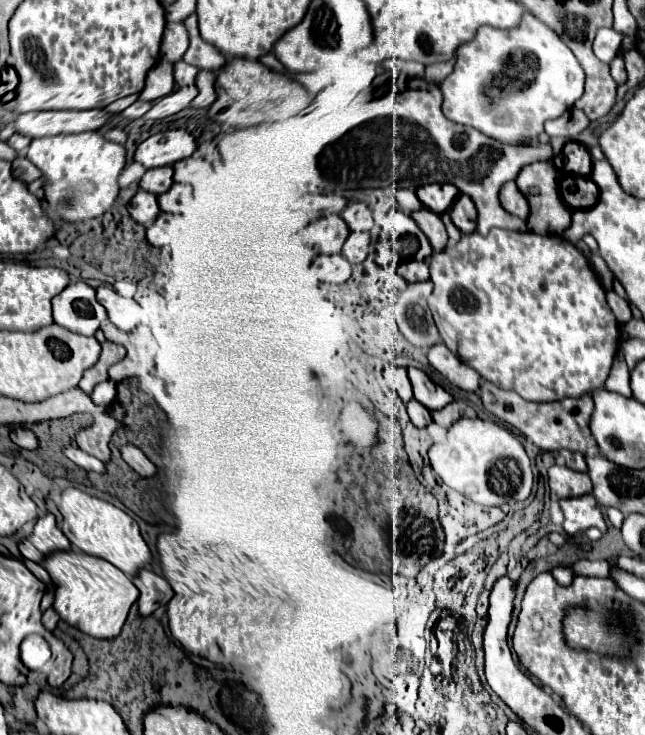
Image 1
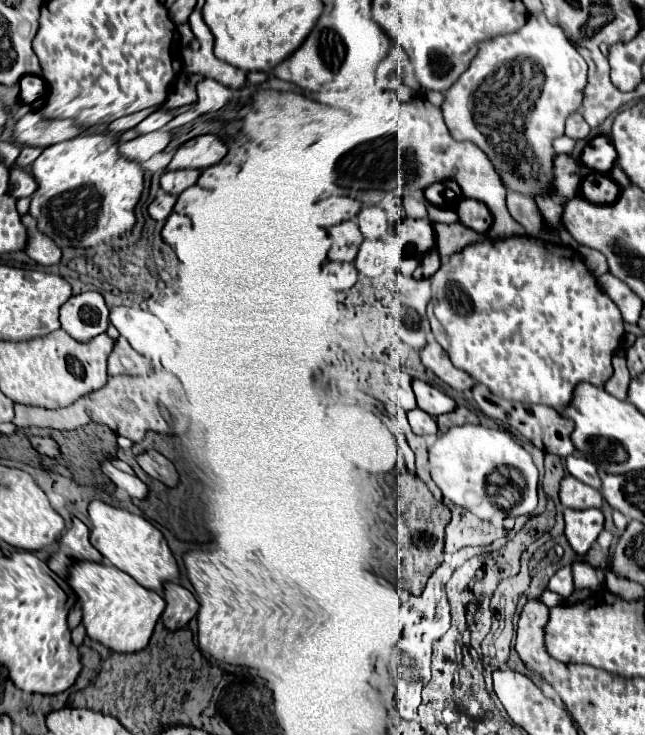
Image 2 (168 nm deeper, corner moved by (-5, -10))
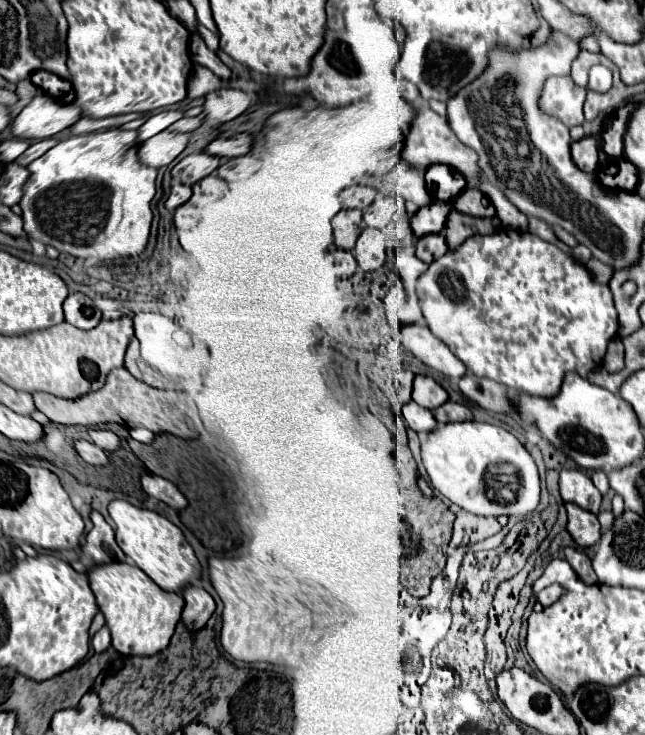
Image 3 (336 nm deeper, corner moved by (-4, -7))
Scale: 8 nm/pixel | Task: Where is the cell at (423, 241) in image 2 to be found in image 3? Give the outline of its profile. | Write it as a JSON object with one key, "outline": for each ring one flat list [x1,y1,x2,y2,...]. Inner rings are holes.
{"outline":[[440,201,436,205,418,209,416,215,410,219,412,233,416,237,424,237,428,233,440,233,444,229,448,211,450,211,450,203,440,203]]}

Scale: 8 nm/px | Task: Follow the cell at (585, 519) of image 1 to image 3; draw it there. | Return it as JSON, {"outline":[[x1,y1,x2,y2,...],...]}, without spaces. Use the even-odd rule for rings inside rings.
{"outline":[[566,503,568,511,568,533,580,547,592,547,600,539,600,523,594,513,584,511,574,503]]}

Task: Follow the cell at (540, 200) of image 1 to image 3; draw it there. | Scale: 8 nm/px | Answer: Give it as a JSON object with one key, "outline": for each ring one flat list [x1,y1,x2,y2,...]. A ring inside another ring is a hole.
{"outline":[[584,137,578,143,572,143,572,161,574,165,584,171,584,173,592,173,598,165,598,153,600,153,600,145,596,137]]}

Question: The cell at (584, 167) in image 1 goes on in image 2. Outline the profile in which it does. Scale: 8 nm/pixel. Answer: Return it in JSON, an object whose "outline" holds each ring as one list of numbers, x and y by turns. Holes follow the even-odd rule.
{"outline":[[601,134,589,140,581,154,581,162,599,172,609,172,615,164,615,158,617,158,617,152,607,134]]}

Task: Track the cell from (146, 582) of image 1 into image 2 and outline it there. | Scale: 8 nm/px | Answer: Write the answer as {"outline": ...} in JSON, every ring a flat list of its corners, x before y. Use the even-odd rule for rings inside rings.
{"outline":[[165,584,163,596,167,602,167,608,161,616,161,620,165,622,165,628,169,628,169,630,185,628,189,624,189,620,197,616,199,602,193,596,193,592,189,592,181,584]]}

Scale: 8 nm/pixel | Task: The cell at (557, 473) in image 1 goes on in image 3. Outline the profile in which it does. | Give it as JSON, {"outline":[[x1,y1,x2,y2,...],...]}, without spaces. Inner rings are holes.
{"outline":[[578,469,562,471,560,473,560,495,566,503,576,503,586,511,600,513,602,495,584,471,578,471]]}

